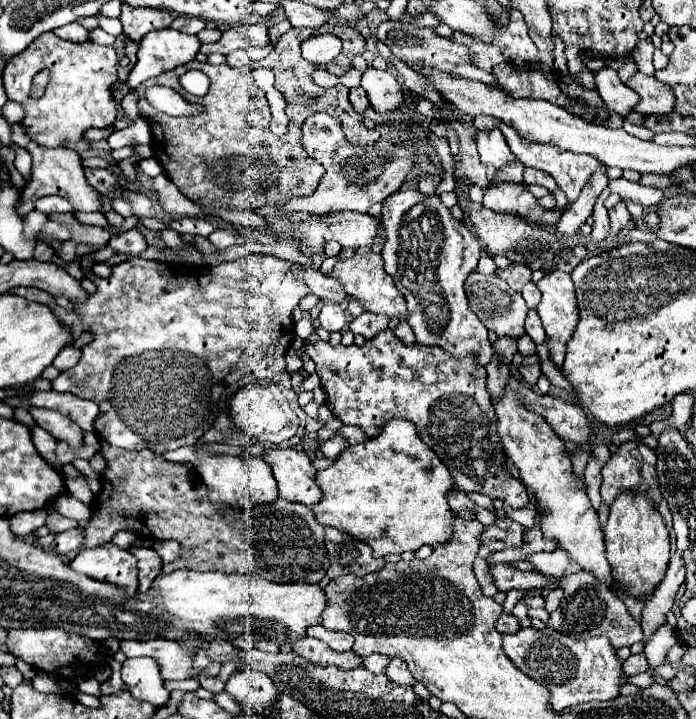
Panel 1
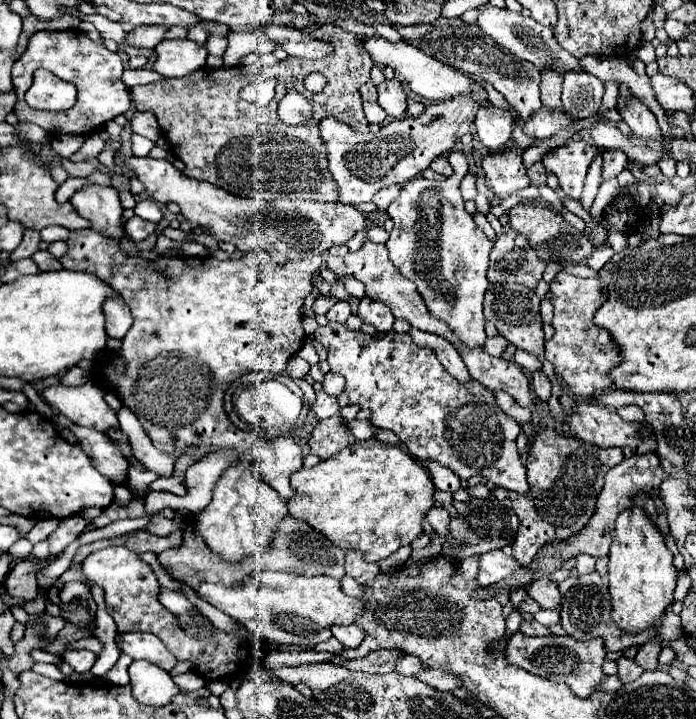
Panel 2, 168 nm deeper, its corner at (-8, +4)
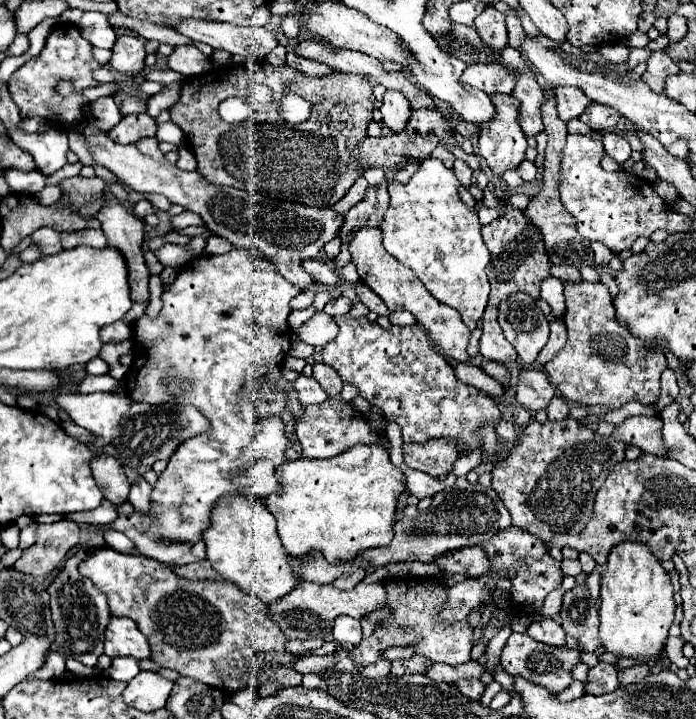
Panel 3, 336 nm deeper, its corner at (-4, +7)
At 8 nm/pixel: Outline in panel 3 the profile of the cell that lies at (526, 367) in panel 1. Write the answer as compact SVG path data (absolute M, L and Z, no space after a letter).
M524 368L516 378L516 400L526 410L538 412L546 410L550 400L554 398L554 386L548 376L538 368Z

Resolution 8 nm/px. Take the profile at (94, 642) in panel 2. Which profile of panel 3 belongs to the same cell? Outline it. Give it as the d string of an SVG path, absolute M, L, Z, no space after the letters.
M48 654L46 664L34 672L34 676L28 676L28 680L58 680L66 672L66 664L62 654Z

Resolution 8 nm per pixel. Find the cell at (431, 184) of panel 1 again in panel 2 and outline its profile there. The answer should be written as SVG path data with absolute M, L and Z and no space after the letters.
M446 157L434 159L432 165L430 165L430 169L436 171L436 173L440 173L440 175L444 175L444 177L450 177L450 175L452 175L452 167L450 167L450 163L446 161Z

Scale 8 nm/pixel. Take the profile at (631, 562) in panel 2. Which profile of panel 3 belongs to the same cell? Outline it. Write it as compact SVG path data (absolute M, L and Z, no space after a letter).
M622 542L608 556L608 568L600 584L600 642L606 652L634 658L640 664L656 666L664 652L668 628L674 620L674 598L672 584L666 570L650 550L638 542Z

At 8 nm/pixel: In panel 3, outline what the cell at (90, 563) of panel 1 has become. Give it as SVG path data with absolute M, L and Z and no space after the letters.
M100 548L92 552L90 558L80 566L80 574L88 576L106 596L112 614L126 614L138 624L138 630L150 642L150 660L162 668L172 668L182 676L192 676L194 680L218 690L224 688L224 694L258 688L266 682L278 682L280 688L302 684L302 674L292 668L296 656L286 650L288 638L270 618L268 606L256 598L250 598L250 594L242 594L242 590L230 582L186 580L176 576L170 566L158 560L140 554L122 554L112 548Z

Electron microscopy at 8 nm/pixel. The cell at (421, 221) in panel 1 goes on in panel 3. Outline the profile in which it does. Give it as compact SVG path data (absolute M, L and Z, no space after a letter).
M428 156L420 160L418 172L408 184L388 184L390 204L378 228L382 230L382 246L386 252L412 268L428 292L456 308L464 324L474 330L488 302L490 284L484 268L490 262L490 252L480 234L478 214L464 206L458 188L456 174L442 160Z

